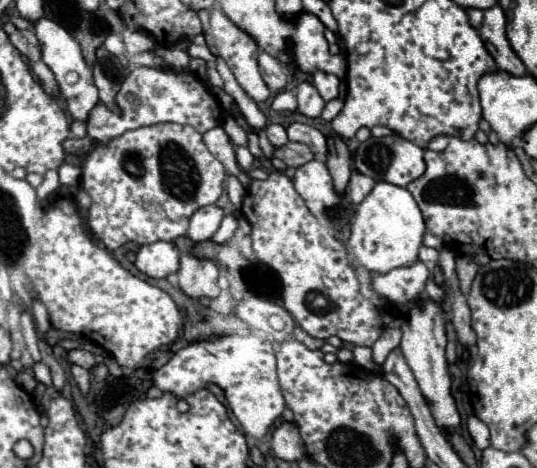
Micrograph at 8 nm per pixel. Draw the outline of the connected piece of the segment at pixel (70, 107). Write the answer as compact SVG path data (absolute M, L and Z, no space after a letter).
M46 17L38 19L32 23L32 31L38 37L40 49L42 49L42 59L44 63L52 69L52 73L56 75L58 87L60 87L60 95L55 98L62 108L72 117L78 119L80 123L86 123L90 117L90 111L98 105L98 89L94 87L94 77L92 77L92 67L86 65L82 53L80 53L80 45L78 41L64 29L60 27L56 21L50 21Z

